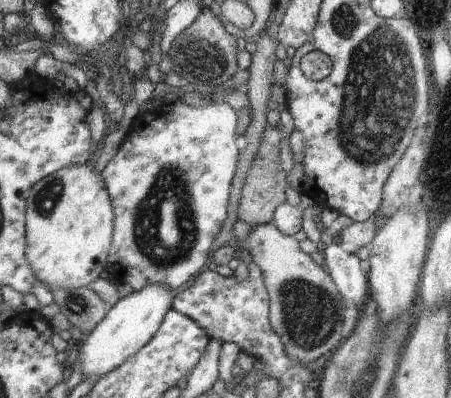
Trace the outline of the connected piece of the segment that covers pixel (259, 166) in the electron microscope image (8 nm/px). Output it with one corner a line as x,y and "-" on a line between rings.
267,124
262,134
260,147
245,177
237,211
238,220
242,220
253,227
271,223
277,206
286,202
285,190
287,181
285,179
286,172
281,168
281,147
281,129

